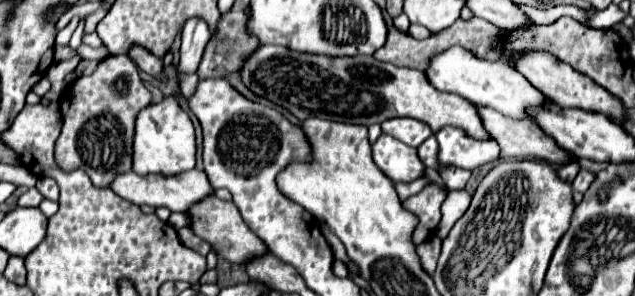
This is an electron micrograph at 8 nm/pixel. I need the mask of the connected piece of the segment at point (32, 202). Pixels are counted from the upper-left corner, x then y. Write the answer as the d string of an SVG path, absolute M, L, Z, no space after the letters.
M31 188L25 194L21 194L21 198L17 200L17 206L35 206L37 208L41 204L41 200L43 200L43 196L37 192L37 188Z

